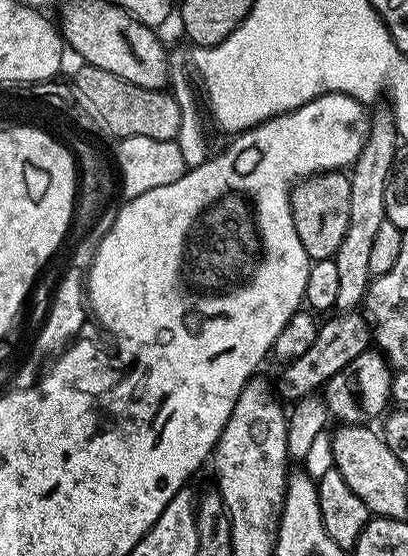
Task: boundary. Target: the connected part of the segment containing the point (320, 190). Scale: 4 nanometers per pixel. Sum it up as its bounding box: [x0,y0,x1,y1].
[290,171,352,261]

